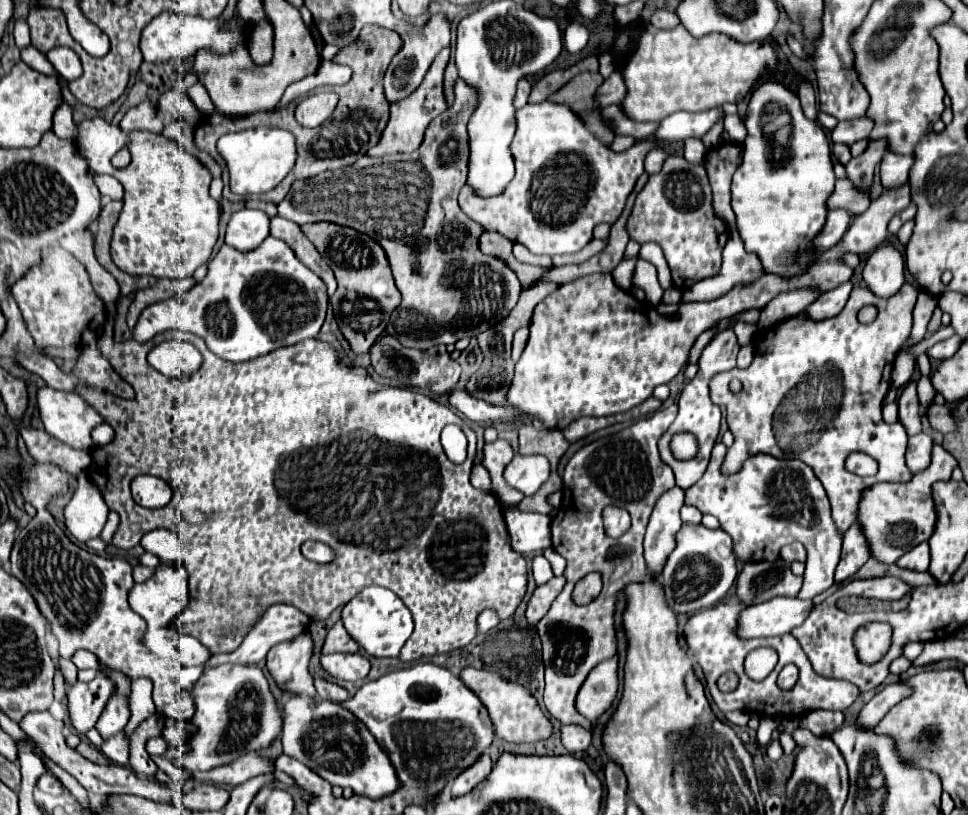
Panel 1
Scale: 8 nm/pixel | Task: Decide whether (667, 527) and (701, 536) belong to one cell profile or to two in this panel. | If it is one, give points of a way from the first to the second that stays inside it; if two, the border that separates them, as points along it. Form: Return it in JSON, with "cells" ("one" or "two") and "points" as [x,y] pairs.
{"cells":"two","points":[[658,578],[663,572],[668,556],[675,548],[675,535],[676,532],[680,531],[683,522]]}

